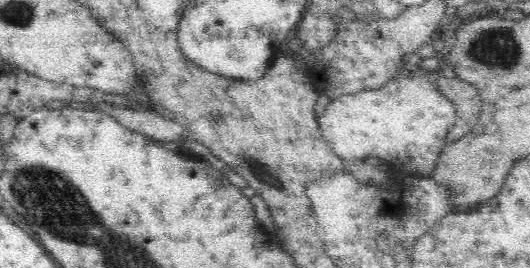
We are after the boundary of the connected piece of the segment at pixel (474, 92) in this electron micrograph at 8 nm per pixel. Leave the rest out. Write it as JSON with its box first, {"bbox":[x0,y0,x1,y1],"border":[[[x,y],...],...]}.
{"bbox":[434,77,482,142],"border":[[[440,77],[434,85],[454,105],[455,123],[447,134],[448,142],[455,142],[478,126],[482,100],[477,87],[460,78]]]}

